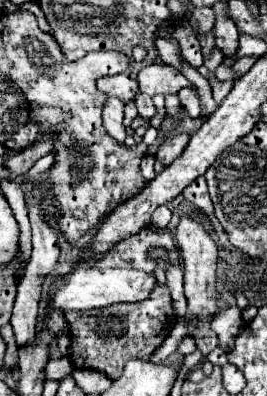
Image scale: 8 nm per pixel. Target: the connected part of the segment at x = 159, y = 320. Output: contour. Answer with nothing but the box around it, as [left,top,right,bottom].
[65,284,171,380]

